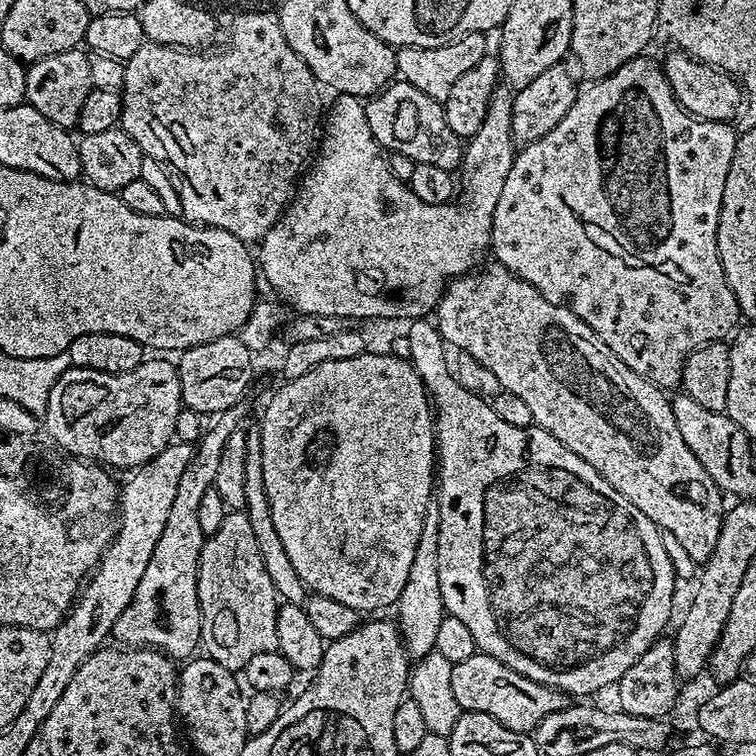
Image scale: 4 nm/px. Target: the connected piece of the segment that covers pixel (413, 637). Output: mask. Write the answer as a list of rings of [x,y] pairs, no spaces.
[[[430,504],[423,518],[422,534],[418,549],[414,552],[413,565],[402,594],[396,603],[398,627],[405,652],[414,660],[421,660],[435,649],[438,629],[445,618],[444,599],[438,579],[438,530],[440,529],[440,507]]]

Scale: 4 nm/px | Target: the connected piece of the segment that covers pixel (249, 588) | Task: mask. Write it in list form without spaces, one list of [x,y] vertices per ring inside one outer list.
[[[232,510],[227,513],[212,536],[207,537],[204,549],[200,551],[198,566],[198,602],[200,603],[200,643],[203,651],[214,662],[223,668],[242,670],[254,654],[277,651],[278,618],[276,610],[278,597],[266,566],[262,566],[262,554],[258,542],[254,542],[254,530],[250,530],[250,518],[243,510]]]

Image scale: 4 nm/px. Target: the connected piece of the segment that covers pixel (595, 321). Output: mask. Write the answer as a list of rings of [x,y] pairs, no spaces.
[[[641,54],[627,60],[621,68],[614,70],[603,80],[589,83],[589,88],[585,92],[583,89],[577,95],[574,106],[566,110],[566,118],[562,118],[562,122],[558,122],[558,126],[554,126],[550,134],[523,145],[517,151],[510,166],[510,175],[502,185],[498,206],[494,210],[490,252],[491,255],[496,255],[496,260],[500,263],[497,265],[503,271],[534,286],[534,290],[538,290],[538,294],[551,304],[560,304],[571,310],[609,352],[613,352],[626,367],[634,370],[634,374],[646,378],[656,388],[669,390],[668,388],[681,387],[684,363],[688,361],[690,354],[708,344],[723,341],[741,319],[740,303],[728,284],[718,254],[718,222],[722,210],[722,194],[726,190],[726,174],[730,174],[730,162],[734,162],[738,132],[735,127],[731,128],[731,123],[701,120],[685,112],[672,93],[663,67],[657,61],[655,64],[646,57],[647,55]]]

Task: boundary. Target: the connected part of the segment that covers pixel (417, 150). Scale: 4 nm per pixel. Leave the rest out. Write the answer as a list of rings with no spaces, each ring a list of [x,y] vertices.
[[[402,79],[367,101],[366,118],[381,149],[400,152],[411,160],[430,162],[451,172],[457,171],[463,163],[463,139],[454,134],[446,122],[443,105]]]

